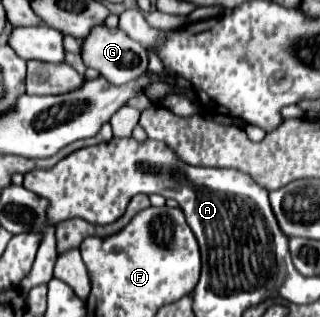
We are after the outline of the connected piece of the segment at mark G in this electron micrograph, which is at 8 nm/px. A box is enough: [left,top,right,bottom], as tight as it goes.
[81,23,147,85]

